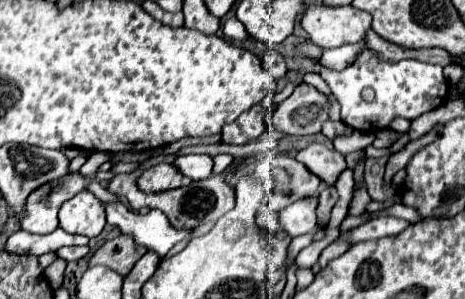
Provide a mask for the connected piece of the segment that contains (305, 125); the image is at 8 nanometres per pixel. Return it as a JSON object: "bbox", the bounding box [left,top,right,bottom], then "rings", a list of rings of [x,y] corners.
{"bbox":[267,84,331,136],"rings":[[[299,84],[295,86],[293,94],[287,100],[283,100],[277,106],[277,110],[267,118],[267,124],[283,134],[297,134],[297,136],[319,134],[321,126],[329,120],[329,108],[331,108],[331,100],[323,92],[319,92],[309,84]]]}

